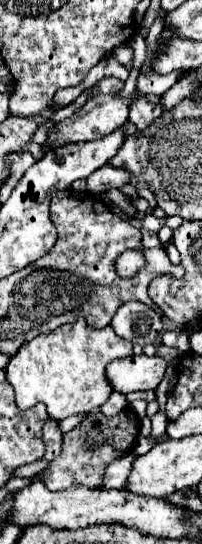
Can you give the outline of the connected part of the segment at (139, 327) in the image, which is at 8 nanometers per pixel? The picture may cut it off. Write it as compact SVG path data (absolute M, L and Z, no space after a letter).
M137 301L121 305L111 321L111 327L119 337L141 347L155 343L155 339L163 331L161 315L155 313L151 307L147 307L145 303Z

